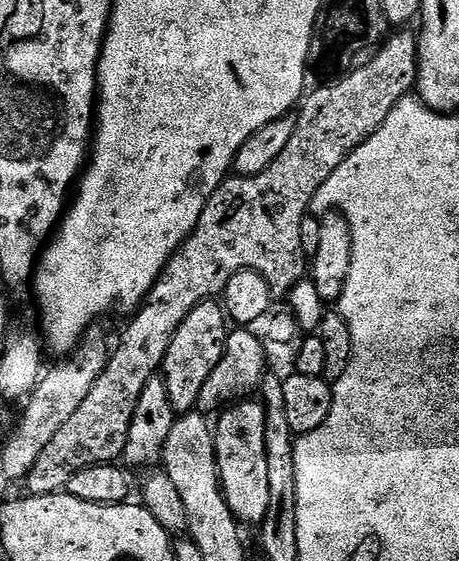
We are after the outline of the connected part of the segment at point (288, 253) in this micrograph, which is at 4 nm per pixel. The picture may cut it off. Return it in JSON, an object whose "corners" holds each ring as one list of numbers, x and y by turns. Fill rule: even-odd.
{"corners":[[402,28,391,33,365,61,331,81,334,82,331,86,322,86,314,91,311,89,301,99,300,109,296,114,298,127,296,132,292,132,292,140,288,140,288,148,284,148,284,152,280,152,280,156,272,164,268,164,264,172,251,178,230,176,219,184,217,192,206,202,196,228,169,259,144,305,135,313,136,318,127,326,122,343,112,350,106,371,98,377,96,384,92,384,92,392,88,392,84,404,80,404,80,408,72,412,72,417,66,421,64,428,60,428,60,432,52,436,48,448,40,452,40,460,36,460,30,475,24,479,24,486,30,489,27,491,31,495,65,491,68,480,72,480,76,472,105,462,117,463,125,455,128,428,132,428,132,416,136,412,136,404,140,404,140,392,144,392,144,384,148,384,148,380,155,378,161,371,168,344,172,344,172,336,176,336,176,330,188,312,192,312,192,308,202,302,217,299,225,291,228,280,236,276,236,272,258,271,270,283,273,293,282,296,289,295,297,282,303,281,305,274,302,273,305,270,307,273,308,258,302,249,300,228,303,220,308,217,310,202,328,180,328,176,332,176,332,172,340,168,340,164,355,148,370,139,384,124,384,120,388,120,392,108,415,89,418,80,418,34,412,31,410,28]]}

